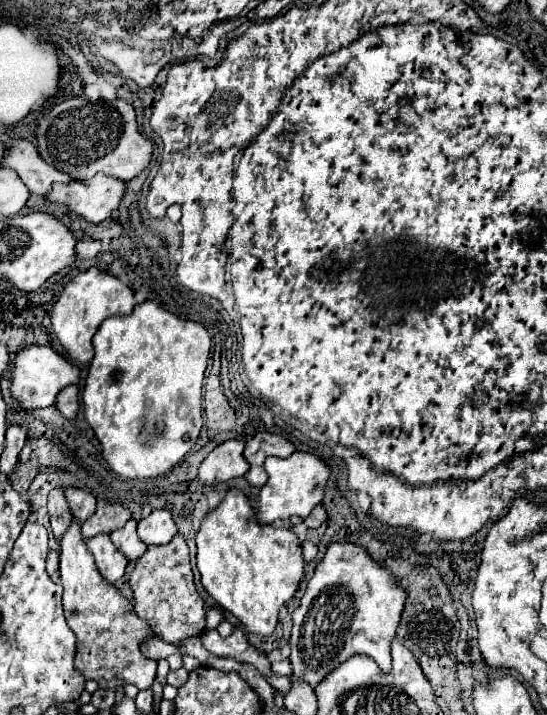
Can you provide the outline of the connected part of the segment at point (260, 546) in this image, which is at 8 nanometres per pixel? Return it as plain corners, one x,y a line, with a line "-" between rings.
229,489
219,507
201,521
197,569
205,591
225,611
233,613
249,633
269,635
277,625
279,609
295,595
303,579
305,561
293,529
259,525
249,497
239,489

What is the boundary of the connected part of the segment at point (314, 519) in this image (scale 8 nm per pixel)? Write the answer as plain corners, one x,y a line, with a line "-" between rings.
319,505
303,523
309,527
309,529
317,529
321,523
325,523
327,521
327,511
325,511
325,507
323,505

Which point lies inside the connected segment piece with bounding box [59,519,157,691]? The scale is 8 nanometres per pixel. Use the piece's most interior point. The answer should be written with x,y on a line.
108,632

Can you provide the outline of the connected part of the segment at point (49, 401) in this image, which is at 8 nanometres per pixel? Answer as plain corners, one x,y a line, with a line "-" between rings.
27,347
21,349
15,357
15,369
11,379
11,393
21,403
23,409
39,409
39,407
51,407
55,405
55,397
61,389
67,385
79,383
81,369
73,363
69,363
61,353
57,353
53,347

